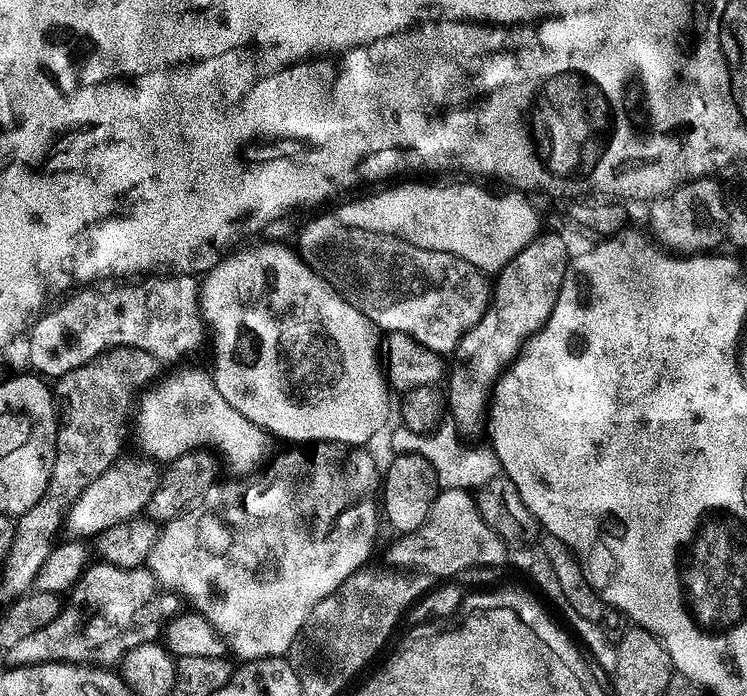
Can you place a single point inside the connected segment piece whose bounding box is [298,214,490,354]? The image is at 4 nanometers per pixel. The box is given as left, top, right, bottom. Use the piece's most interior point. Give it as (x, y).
(436, 297)

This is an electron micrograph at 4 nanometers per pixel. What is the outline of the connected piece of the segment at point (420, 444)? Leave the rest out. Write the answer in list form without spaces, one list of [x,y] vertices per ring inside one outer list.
[[[451,422],[441,423],[435,432],[429,432],[427,436],[414,434],[402,426],[396,426],[392,432],[392,452],[399,454],[401,452],[417,452],[430,466],[434,466],[437,485],[441,489],[445,488],[466,488],[469,490],[478,490],[490,478],[501,475],[500,463],[495,452],[491,447],[470,448],[464,450],[460,444],[461,435],[457,432],[455,424]]]

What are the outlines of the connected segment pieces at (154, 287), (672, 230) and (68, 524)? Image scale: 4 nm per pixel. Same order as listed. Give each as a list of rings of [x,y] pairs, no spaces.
[[[156,274],[135,282],[84,286],[76,291],[80,292],[73,291],[64,298],[69,300],[62,301],[57,308],[49,307],[27,333],[28,360],[41,377],[70,374],[70,370],[78,370],[78,366],[98,358],[107,348],[134,346],[167,362],[194,351],[203,340],[205,343],[206,325],[200,314],[196,276]]]
[[[712,178],[689,180],[676,191],[651,201],[648,220],[652,223],[652,232],[661,249],[669,248],[672,251],[669,253],[684,258],[719,249],[716,247],[720,244],[720,236],[722,240],[722,220],[716,217],[720,194],[714,181]]]
[[[146,458],[124,459],[117,459],[105,472],[98,474],[98,478],[94,478],[94,482],[90,482],[90,486],[86,486],[86,490],[82,490],[82,494],[78,494],[76,501],[69,506],[62,523],[66,532],[68,528],[69,537],[95,538],[110,530],[110,526],[137,519],[145,511],[160,481],[157,465]]]

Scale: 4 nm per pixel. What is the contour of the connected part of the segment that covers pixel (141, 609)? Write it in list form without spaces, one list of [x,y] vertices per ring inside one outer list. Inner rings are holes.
[[[96,562],[93,568],[92,565],[85,567],[84,575],[70,590],[70,595],[67,597],[69,600],[66,600],[61,607],[58,618],[54,618],[50,626],[28,635],[27,638],[22,638],[22,642],[14,642],[14,646],[10,646],[3,653],[5,660],[3,663],[13,668],[21,668],[27,664],[57,662],[89,666],[119,665],[122,657],[130,650],[134,650],[134,646],[153,643],[161,633],[162,625],[173,609],[171,610],[171,602],[163,600],[160,595],[162,595],[161,589],[147,567],[115,568],[103,562]]]

